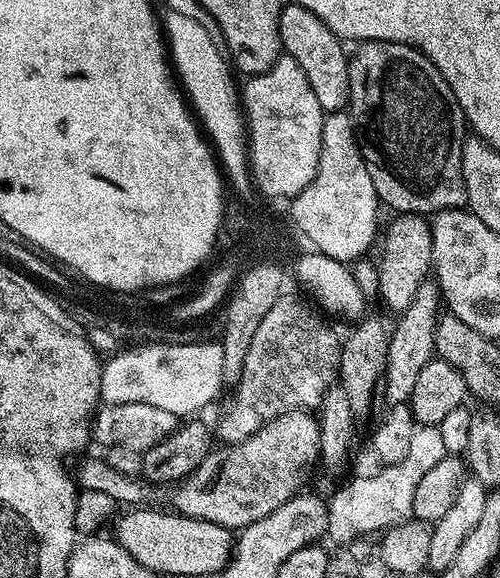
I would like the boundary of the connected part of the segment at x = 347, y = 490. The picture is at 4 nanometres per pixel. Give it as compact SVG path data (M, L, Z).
M437 426L415 427L408 454L401 462L379 467L379 472L374 472L371 476L358 476L355 480L348 481L334 497L329 497L325 539L331 540L334 546L341 546L352 542L357 536L384 530L388 526L403 524L405 520L411 519L412 497L416 494L416 485L446 455L448 453L444 450L444 442L440 439Z

